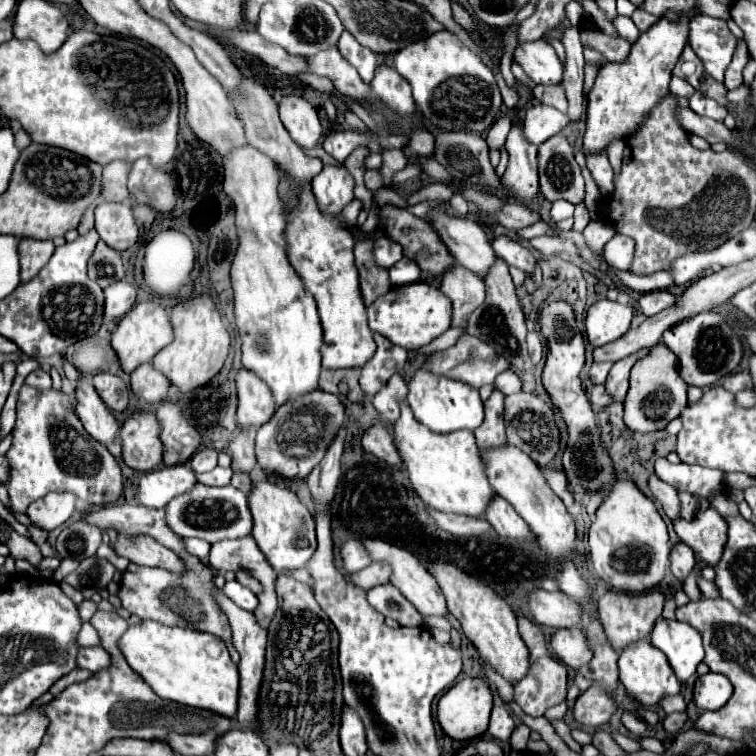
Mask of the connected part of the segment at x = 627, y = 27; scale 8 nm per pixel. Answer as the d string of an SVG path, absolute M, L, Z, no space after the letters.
M615 16L615 24L613 24L617 30L619 30L619 34L627 40L627 42L635 42L637 38L639 38L639 30L637 30L637 26L633 24L633 20L631 18L627 18L627 16Z

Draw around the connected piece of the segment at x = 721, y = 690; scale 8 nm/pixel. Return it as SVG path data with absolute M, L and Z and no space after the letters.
M705 674L695 682L695 704L701 710L719 710L733 694L733 686L723 674Z

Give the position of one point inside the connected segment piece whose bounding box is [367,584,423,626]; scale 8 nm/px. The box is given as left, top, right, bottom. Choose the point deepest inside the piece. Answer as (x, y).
(386, 599)

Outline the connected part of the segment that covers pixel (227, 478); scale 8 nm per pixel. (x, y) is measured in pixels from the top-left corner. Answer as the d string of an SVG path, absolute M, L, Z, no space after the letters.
M213 468L211 472L205 472L205 474L199 474L197 476L197 482L205 484L205 486L227 486L231 482L231 474L233 470L231 468Z

